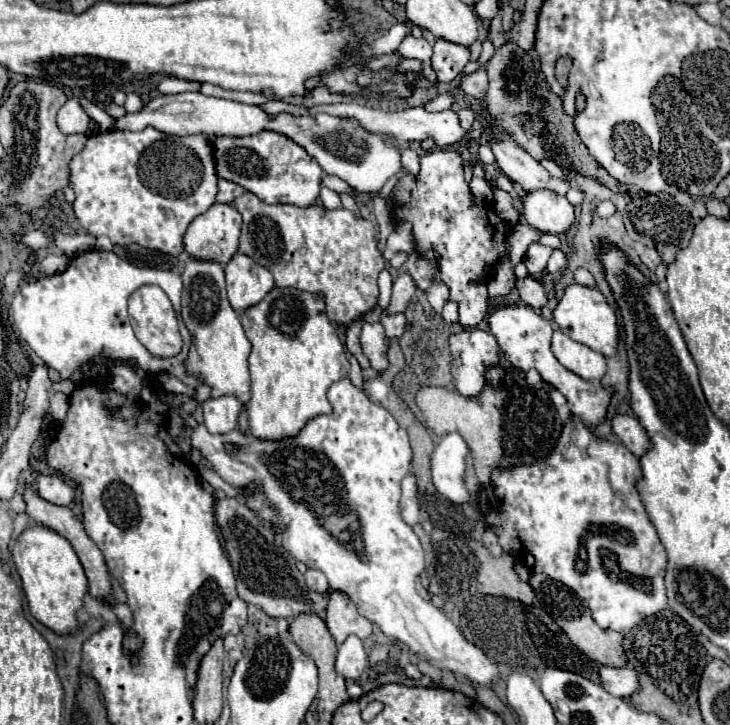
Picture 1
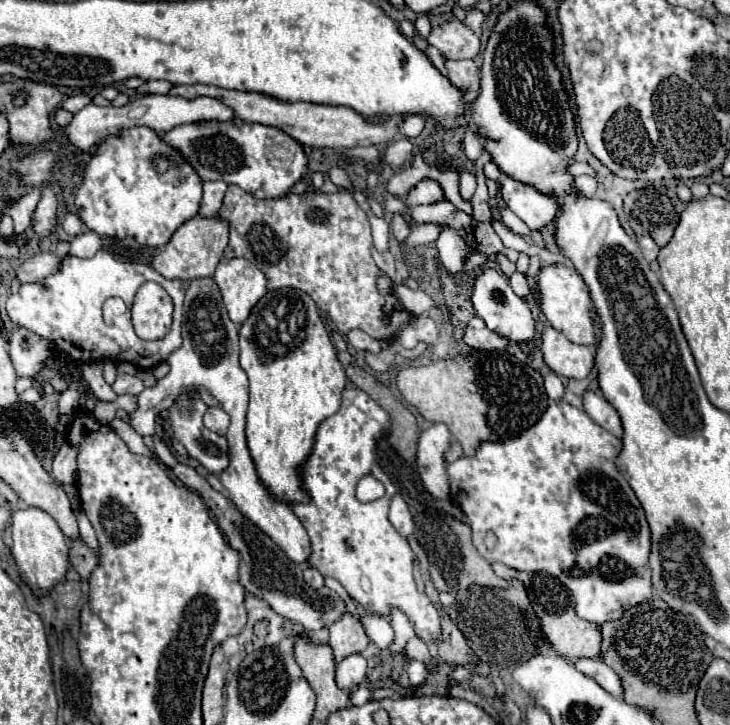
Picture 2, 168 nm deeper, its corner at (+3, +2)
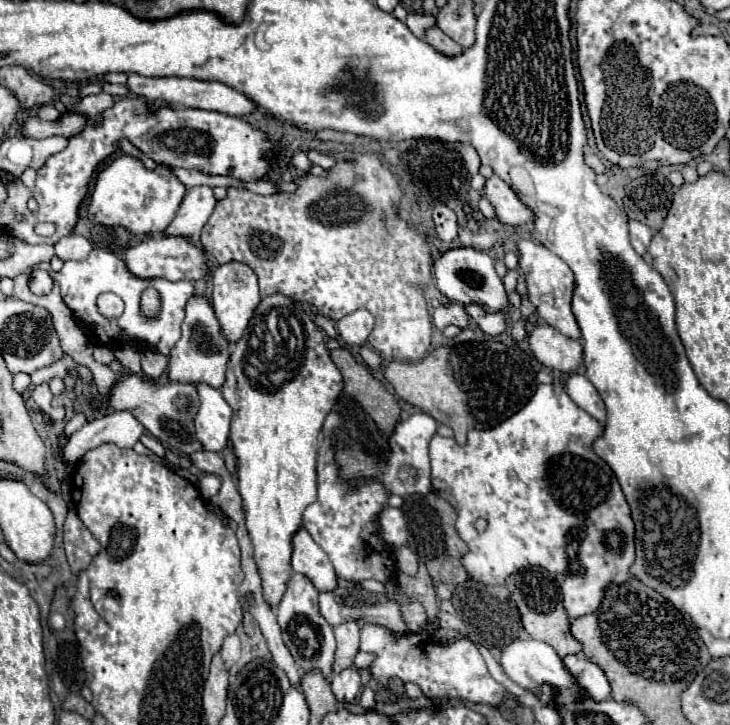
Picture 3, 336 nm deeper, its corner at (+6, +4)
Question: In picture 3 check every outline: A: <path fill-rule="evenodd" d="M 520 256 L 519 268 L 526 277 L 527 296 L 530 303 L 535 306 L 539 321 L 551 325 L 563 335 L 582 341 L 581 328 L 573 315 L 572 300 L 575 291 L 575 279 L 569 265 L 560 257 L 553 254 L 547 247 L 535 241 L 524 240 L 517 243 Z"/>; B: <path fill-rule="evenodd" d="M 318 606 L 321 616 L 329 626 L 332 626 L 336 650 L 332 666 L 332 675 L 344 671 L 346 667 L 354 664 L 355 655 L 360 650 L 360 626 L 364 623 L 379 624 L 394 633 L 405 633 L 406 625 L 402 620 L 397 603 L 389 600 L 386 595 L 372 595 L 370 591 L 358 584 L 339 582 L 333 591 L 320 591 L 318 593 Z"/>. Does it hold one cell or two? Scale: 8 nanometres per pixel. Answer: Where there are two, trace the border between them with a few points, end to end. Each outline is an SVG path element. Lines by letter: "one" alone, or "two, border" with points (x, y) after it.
A: one
B: two, border (361, 624), (357, 620), (350, 619), (344, 620), (333, 628)

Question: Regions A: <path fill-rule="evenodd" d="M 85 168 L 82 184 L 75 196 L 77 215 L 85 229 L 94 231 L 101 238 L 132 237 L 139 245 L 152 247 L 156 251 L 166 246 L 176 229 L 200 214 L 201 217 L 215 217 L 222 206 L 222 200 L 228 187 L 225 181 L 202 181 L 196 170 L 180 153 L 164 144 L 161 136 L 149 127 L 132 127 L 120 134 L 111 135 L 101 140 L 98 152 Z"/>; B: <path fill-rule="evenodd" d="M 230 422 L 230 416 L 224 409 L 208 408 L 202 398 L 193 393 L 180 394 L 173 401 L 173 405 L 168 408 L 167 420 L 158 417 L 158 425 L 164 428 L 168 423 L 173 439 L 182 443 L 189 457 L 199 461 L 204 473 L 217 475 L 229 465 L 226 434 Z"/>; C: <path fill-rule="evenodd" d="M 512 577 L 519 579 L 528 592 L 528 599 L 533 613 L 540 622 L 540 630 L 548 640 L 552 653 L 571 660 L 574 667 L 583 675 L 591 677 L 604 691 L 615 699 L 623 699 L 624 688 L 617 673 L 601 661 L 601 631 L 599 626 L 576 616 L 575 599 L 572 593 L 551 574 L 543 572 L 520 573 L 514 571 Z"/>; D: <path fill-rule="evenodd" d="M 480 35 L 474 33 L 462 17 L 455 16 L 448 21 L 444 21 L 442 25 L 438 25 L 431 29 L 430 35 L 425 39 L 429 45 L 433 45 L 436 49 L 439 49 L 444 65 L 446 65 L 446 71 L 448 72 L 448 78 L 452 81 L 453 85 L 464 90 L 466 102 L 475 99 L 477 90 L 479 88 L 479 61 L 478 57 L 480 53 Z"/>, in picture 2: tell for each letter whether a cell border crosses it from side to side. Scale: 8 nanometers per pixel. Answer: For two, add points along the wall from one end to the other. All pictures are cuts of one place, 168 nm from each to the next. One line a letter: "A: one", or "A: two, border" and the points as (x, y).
A: two, border (203, 182), (201, 184), (202, 193), (199, 202), (199, 213)
B: two, border (208, 408), (202, 415), (202, 423), (213, 432), (225, 436)
C: two, border (600, 658), (597, 656), (581, 657), (572, 661)
D: two, border (477, 59), (455, 59), (448, 57), (444, 60)

